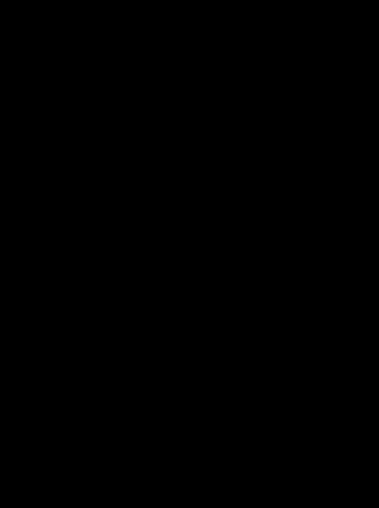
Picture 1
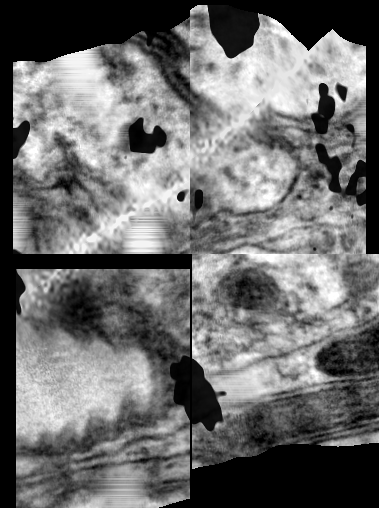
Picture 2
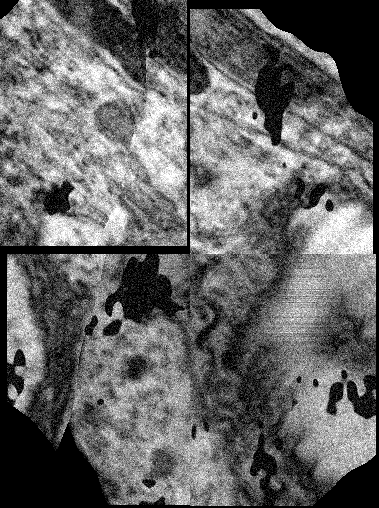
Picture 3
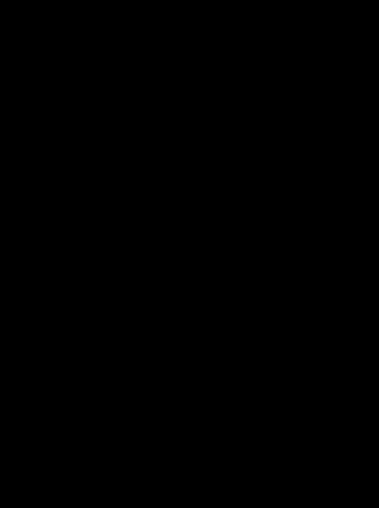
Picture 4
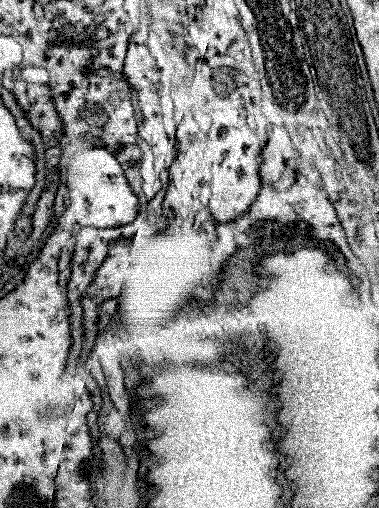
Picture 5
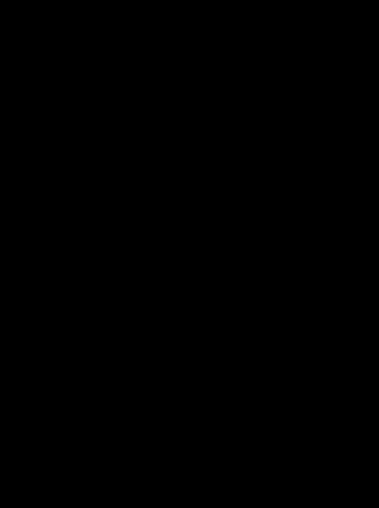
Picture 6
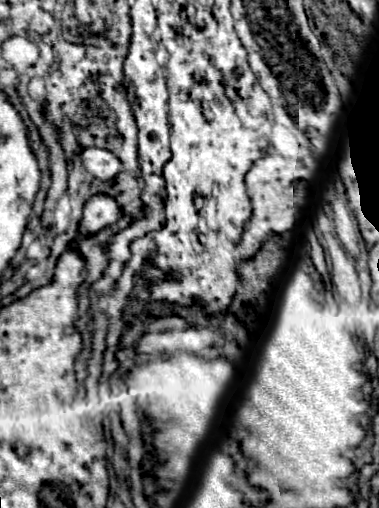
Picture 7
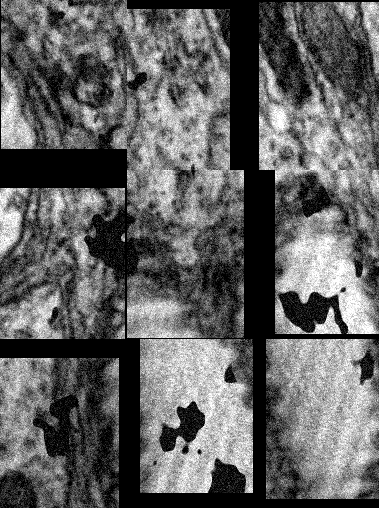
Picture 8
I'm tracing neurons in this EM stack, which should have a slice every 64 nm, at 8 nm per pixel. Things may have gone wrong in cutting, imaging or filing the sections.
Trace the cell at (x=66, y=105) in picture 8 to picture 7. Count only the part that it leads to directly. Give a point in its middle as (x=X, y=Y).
(x=105, y=166)

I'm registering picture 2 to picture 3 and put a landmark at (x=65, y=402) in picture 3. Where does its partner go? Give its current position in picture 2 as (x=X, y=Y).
(x=167, y=81)

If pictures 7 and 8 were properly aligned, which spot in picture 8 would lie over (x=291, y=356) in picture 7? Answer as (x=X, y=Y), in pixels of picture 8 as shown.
(x=322, y=375)

